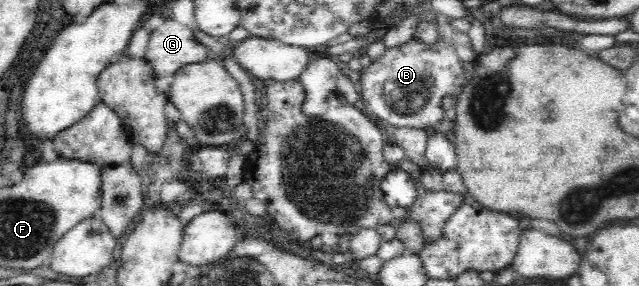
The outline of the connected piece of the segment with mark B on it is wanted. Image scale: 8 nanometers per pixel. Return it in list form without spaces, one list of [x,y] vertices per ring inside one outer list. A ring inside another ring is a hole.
[[[413,36],[405,43],[386,47],[380,56],[371,60],[369,66],[359,70],[362,109],[370,118],[382,120],[391,129],[407,127],[431,131],[437,124],[443,124],[443,97],[451,97],[455,101],[469,82],[471,68],[463,68],[463,64],[455,47],[442,36],[437,36],[432,44]]]

